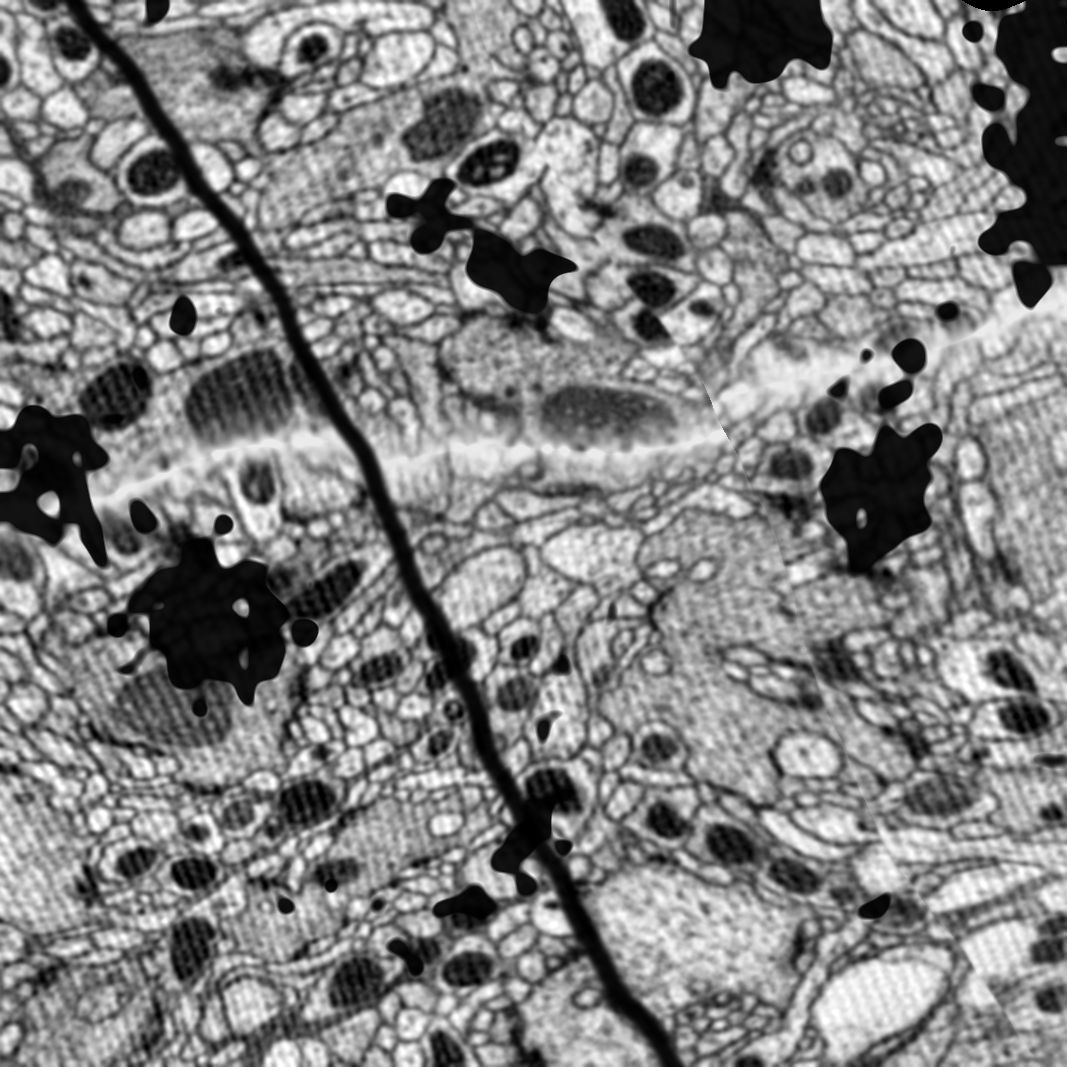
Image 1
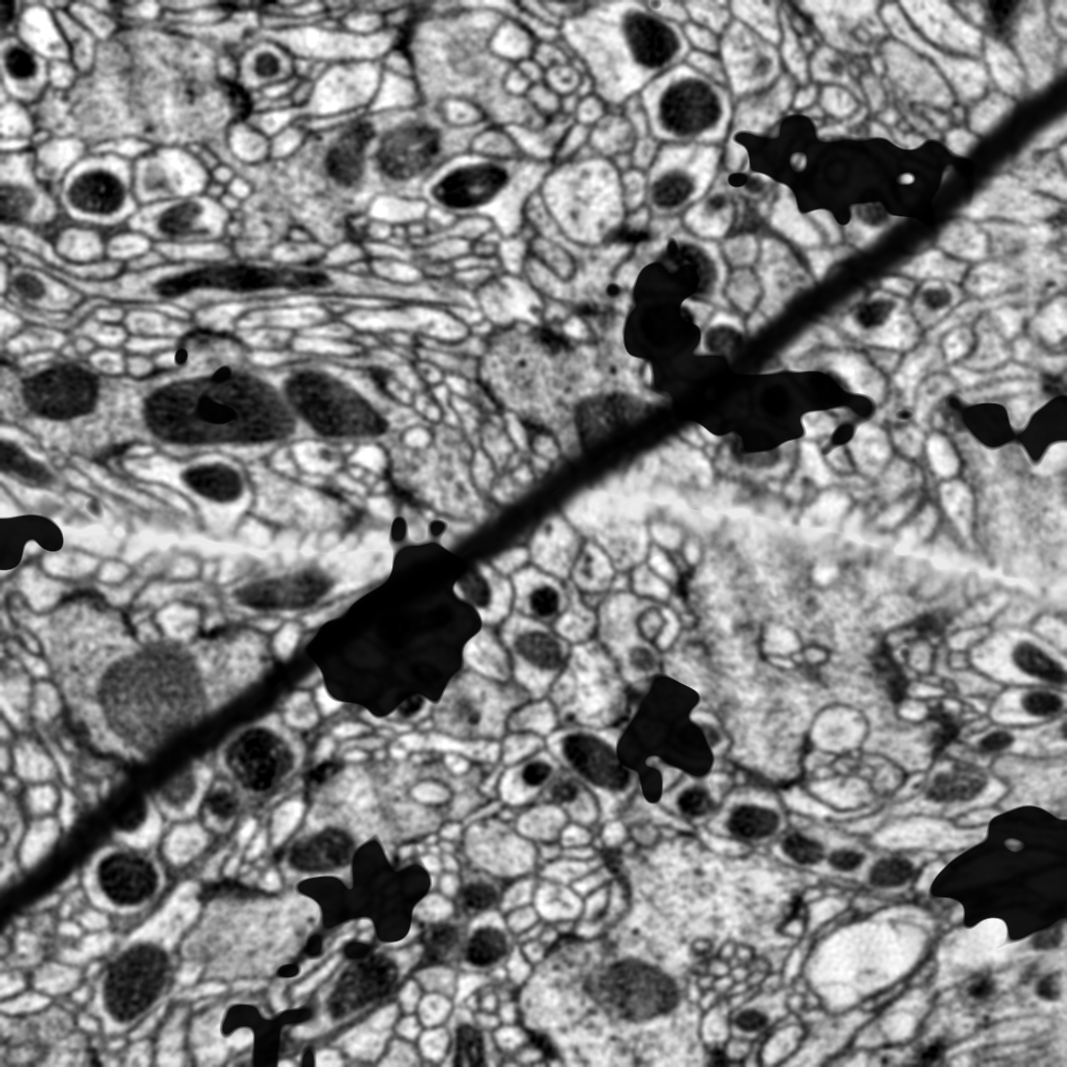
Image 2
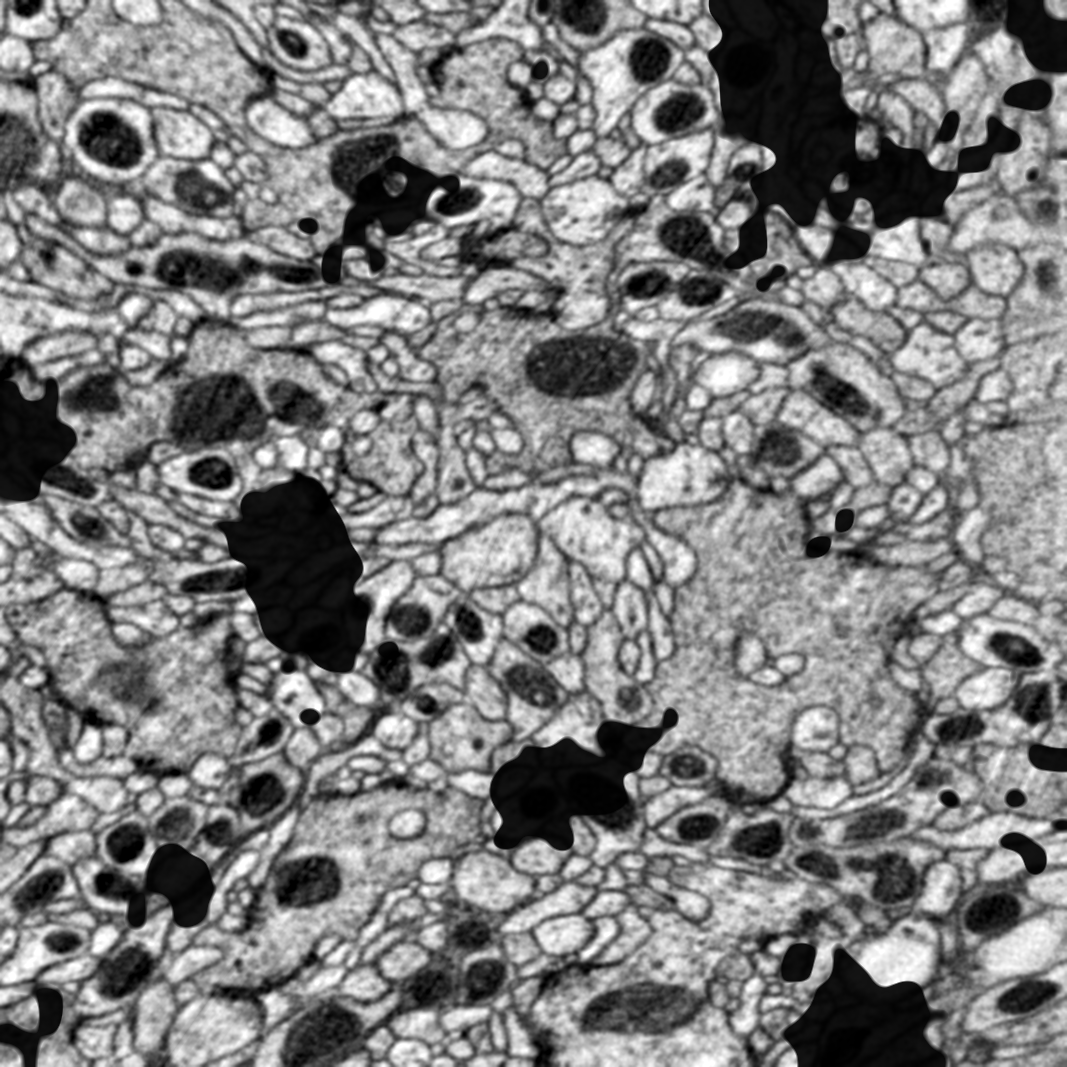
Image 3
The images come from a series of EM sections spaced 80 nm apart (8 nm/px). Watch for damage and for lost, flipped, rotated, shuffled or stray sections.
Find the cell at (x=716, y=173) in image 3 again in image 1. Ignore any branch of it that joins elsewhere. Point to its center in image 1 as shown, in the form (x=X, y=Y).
(x=720, y=98)

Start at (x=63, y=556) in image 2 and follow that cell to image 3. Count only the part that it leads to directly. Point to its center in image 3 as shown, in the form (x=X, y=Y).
(x=80, y=575)

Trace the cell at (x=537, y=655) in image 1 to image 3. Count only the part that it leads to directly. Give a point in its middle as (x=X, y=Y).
(x=569, y=673)

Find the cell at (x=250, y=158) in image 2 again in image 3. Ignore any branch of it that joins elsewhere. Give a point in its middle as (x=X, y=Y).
(x=275, y=124)

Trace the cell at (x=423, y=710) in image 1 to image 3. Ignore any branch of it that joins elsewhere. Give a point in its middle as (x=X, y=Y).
(x=361, y=691)

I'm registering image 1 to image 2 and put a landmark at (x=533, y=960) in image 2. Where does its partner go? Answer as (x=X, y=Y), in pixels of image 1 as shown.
(x=533, y=979)

